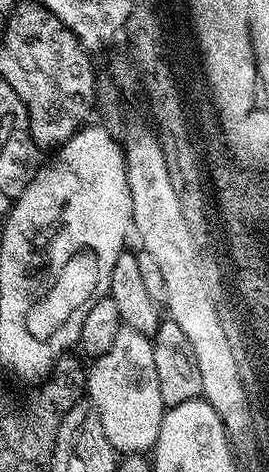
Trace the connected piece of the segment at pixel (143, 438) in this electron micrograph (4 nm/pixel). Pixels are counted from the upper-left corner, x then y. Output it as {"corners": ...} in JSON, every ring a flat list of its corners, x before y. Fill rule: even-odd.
{"corners":[[121,327,110,350,95,357,91,364,92,369,89,367,86,372,86,396,95,408,102,422,102,430,113,449,120,454,144,454,155,449,166,405,158,390,158,370,154,370,152,340,136,329]]}

